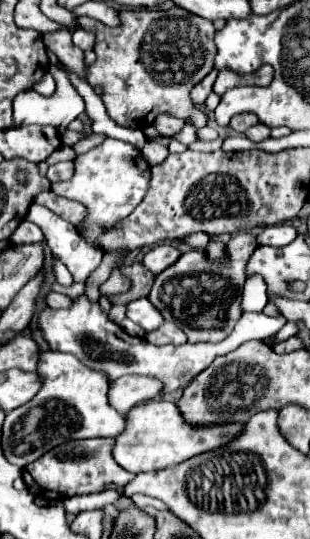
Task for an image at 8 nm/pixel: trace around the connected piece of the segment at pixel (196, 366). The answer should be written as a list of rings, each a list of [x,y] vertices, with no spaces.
[[[87,297],[73,299],[73,307],[69,309],[51,309],[47,307],[39,317],[45,341],[51,345],[51,349],[61,353],[71,353],[77,359],[81,359],[87,367],[105,371],[109,379],[119,379],[123,375],[149,375],[163,381],[165,389],[163,393],[171,393],[177,389],[187,387],[195,375],[199,375],[203,369],[211,365],[211,361],[217,355],[229,353],[237,349],[241,343],[251,339],[267,339],[275,335],[287,319],[279,313],[277,317],[269,317],[263,311],[261,313],[243,313],[239,319],[239,325],[231,331],[229,337],[225,337],[219,343],[185,343],[185,345],[151,345],[145,339],[127,335],[117,323],[109,321],[109,317],[99,309],[99,303],[91,303]]]

